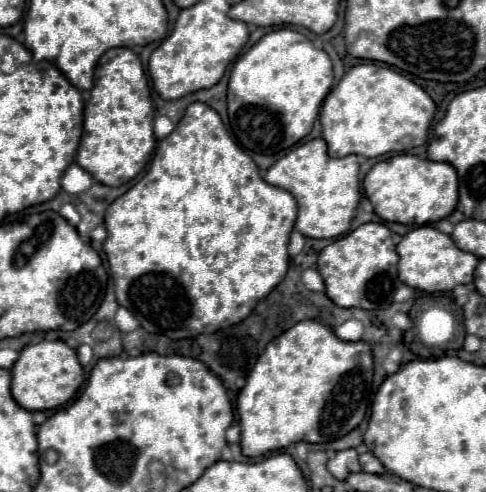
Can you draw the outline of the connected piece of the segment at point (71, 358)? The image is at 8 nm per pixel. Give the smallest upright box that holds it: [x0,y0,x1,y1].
[11,340,83,412]

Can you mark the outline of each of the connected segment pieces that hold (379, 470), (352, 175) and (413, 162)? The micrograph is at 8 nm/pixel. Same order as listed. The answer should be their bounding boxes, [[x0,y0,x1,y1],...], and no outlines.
[[359,452,387,474],[265,138,359,238],[363,154,457,224]]

